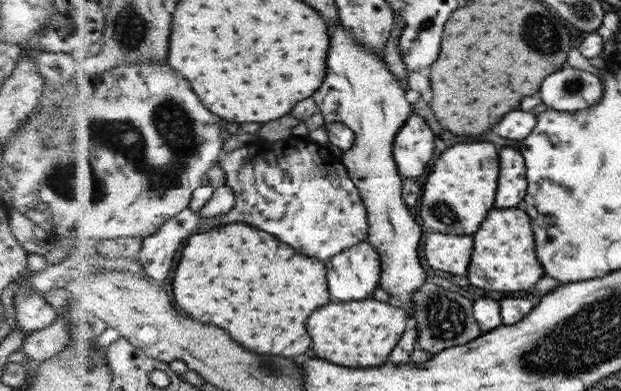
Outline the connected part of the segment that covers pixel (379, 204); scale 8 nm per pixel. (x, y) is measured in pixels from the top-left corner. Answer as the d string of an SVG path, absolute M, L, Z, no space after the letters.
M337 21L329 29L329 70L323 87L315 95L315 100L324 115L325 125L321 126L311 138L319 142L326 141L326 124L338 122L348 125L356 135L355 146L343 152L343 161L349 167L351 179L355 182L364 199L368 211L368 237L380 253L383 272L380 274L380 285L391 298L403 299L409 302L410 325L401 335L400 342L389 355L389 362L393 364L409 363L413 352L417 349L420 330L415 326L413 293L425 285L425 268L417 260L417 250L421 242L421 228L407 210L407 204L401 200L401 175L399 165L393 160L395 154L396 135L404 126L406 120L413 114L412 105L405 99L406 90L387 68L384 57L377 51L367 49L355 41L347 28Z

